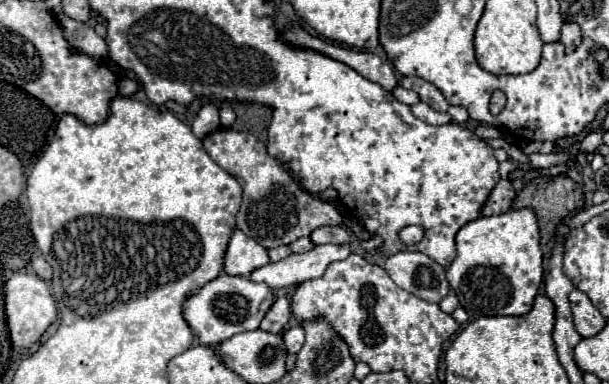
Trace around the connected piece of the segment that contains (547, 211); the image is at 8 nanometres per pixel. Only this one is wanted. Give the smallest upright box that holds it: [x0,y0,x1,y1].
[513,176,583,242]

